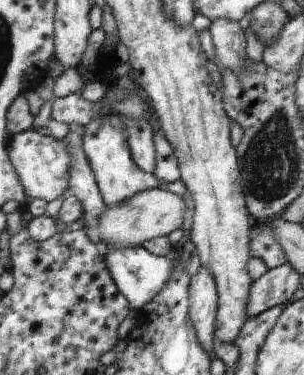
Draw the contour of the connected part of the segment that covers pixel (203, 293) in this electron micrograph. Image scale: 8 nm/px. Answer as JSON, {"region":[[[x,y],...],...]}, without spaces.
{"region":[[[202,264],[189,280],[189,317],[201,346],[212,358],[215,357],[213,338],[218,308],[218,293],[214,277]]]}

